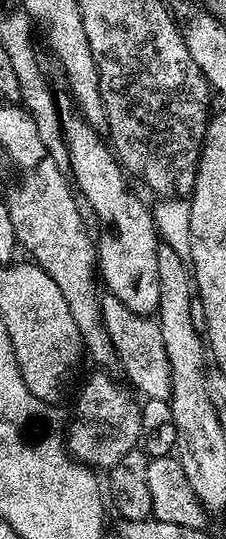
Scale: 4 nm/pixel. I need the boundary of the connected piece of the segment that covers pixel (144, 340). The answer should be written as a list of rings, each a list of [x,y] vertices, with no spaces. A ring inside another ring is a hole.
[[[105,297],[102,302],[104,327],[116,349],[119,369],[128,373],[131,389],[144,398],[167,398],[172,396],[172,373],[166,356],[166,344],[162,344],[159,321],[147,314],[135,314],[118,299]]]

